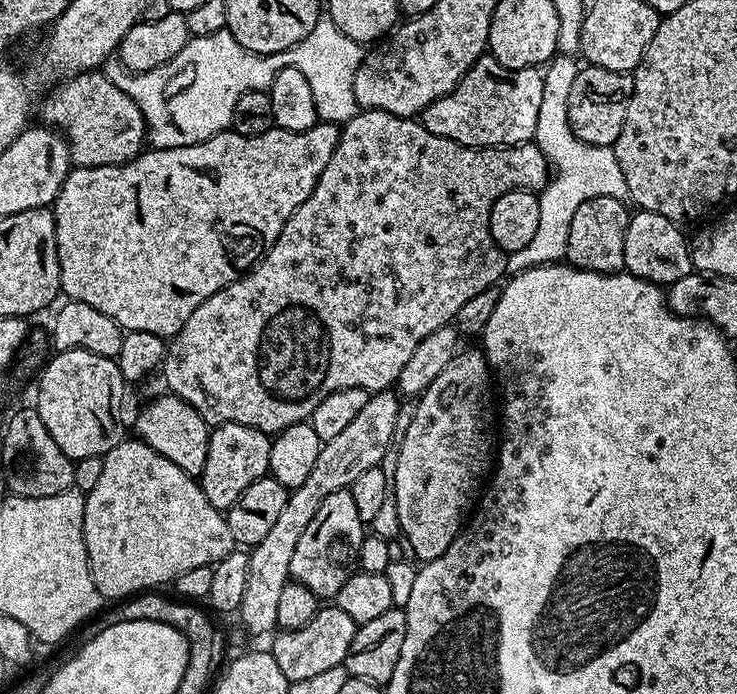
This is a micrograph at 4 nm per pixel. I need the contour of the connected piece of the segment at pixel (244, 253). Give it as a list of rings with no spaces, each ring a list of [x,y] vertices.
[[[318,122],[310,130],[302,130],[301,132],[288,132],[285,128],[271,128],[266,134],[258,134],[257,136],[243,136],[231,130],[219,132],[217,136],[206,138],[197,144],[190,146],[178,146],[177,148],[166,148],[163,150],[144,150],[139,156],[133,160],[128,160],[124,164],[115,164],[114,166],[94,166],[93,168],[73,167],[69,171],[67,178],[62,182],[60,193],[56,196],[55,204],[51,205],[52,217],[56,223],[56,249],[58,250],[58,262],[60,263],[60,291],[67,299],[77,300],[78,302],[86,302],[86,306],[94,306],[94,310],[102,310],[102,314],[106,314],[110,318],[114,318],[114,322],[118,322],[120,327],[129,331],[137,332],[138,330],[146,330],[150,334],[158,334],[165,338],[171,338],[176,335],[178,330],[182,330],[182,326],[186,322],[186,318],[190,318],[190,314],[194,314],[194,310],[202,302],[206,302],[206,298],[213,296],[218,290],[222,290],[228,284],[233,284],[238,277],[243,276],[245,272],[251,269],[252,265],[259,261],[265,251],[271,248],[272,243],[278,238],[278,234],[282,230],[284,223],[290,218],[290,214],[294,214],[294,210],[302,202],[306,202],[306,198],[314,190],[314,186],[318,182],[318,178],[322,174],[322,170],[326,170],[326,162],[330,162],[330,154],[334,154],[334,146],[338,146],[338,138],[340,137],[340,128],[337,125],[327,122]]]

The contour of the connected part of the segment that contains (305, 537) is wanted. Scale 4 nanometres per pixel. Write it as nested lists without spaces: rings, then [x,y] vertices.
[[[347,488],[322,498],[322,506],[318,506],[318,514],[310,518],[310,526],[298,538],[298,546],[294,546],[294,558],[290,558],[290,577],[295,583],[306,586],[318,598],[334,598],[338,590],[357,571],[358,546],[362,546],[362,538],[366,535],[366,526],[358,518],[358,509],[354,506],[354,498]]]

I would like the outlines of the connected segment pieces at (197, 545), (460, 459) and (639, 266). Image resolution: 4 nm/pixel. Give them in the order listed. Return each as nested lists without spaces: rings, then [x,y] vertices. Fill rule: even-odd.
[[[121,439],[114,450],[103,456],[102,475],[94,490],[84,498],[84,541],[90,574],[101,597],[112,600],[108,602],[120,602],[145,590],[159,589],[159,584],[171,585],[186,570],[194,570],[194,566],[215,566],[234,550],[225,513],[210,506],[199,483],[143,440],[128,439]]]
[[[457,351],[446,370],[442,370],[442,374],[438,374],[438,378],[430,382],[428,389],[420,393],[415,401],[416,413],[413,414],[408,429],[405,432],[403,429],[399,437],[400,453],[396,456],[396,476],[394,472],[396,520],[404,531],[403,539],[411,555],[413,552],[420,562],[438,558],[450,546],[450,542],[454,542],[466,523],[474,497],[481,491],[493,467],[494,444],[492,448],[492,432],[488,429],[488,387],[491,384],[494,384],[494,377],[483,351]]]
[[[636,210],[629,215],[626,226],[626,258],[624,259],[624,271],[631,276],[642,278],[651,284],[669,286],[678,282],[678,278],[686,278],[686,274],[694,271],[692,267],[692,245],[689,237],[684,237],[685,229],[676,224],[670,218],[662,218],[662,214]]]

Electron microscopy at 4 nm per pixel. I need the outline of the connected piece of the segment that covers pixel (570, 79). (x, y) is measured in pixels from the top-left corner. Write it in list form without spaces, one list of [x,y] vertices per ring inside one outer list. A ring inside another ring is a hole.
[[[557,54],[548,61],[542,72],[542,106],[538,109],[534,142],[554,169],[554,175],[539,193],[538,230],[534,233],[533,240],[524,249],[507,257],[507,267],[513,273],[537,268],[539,264],[555,264],[565,259],[570,218],[574,218],[574,210],[578,210],[582,202],[599,196],[628,200],[626,178],[622,178],[622,166],[618,166],[615,147],[590,146],[574,138],[568,125],[566,106],[570,102],[570,86],[574,86],[574,78],[578,71],[576,62],[573,57]]]

